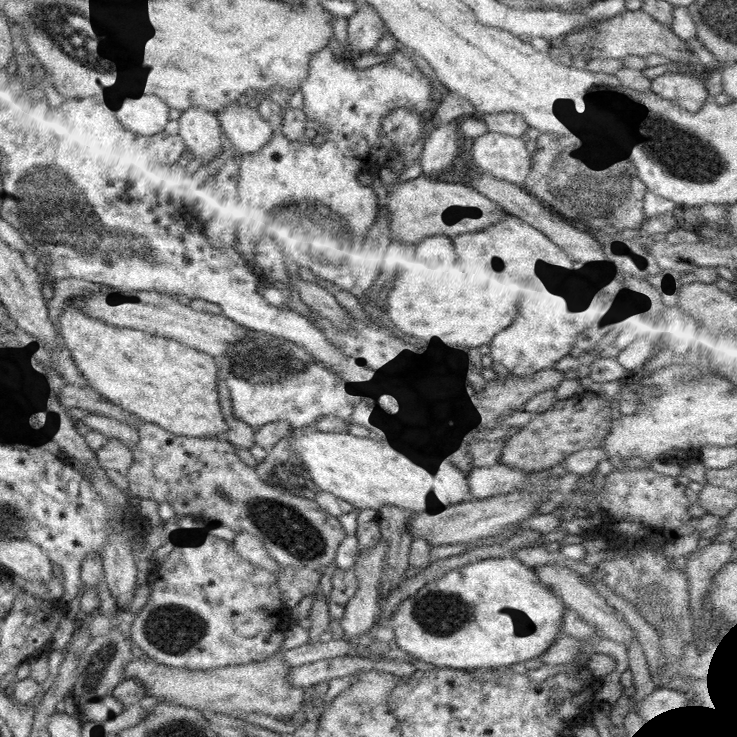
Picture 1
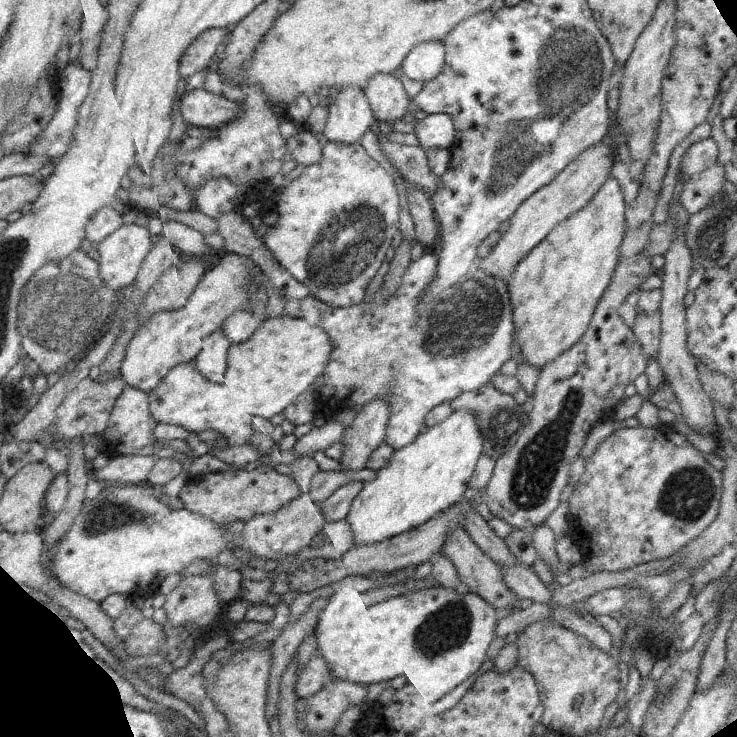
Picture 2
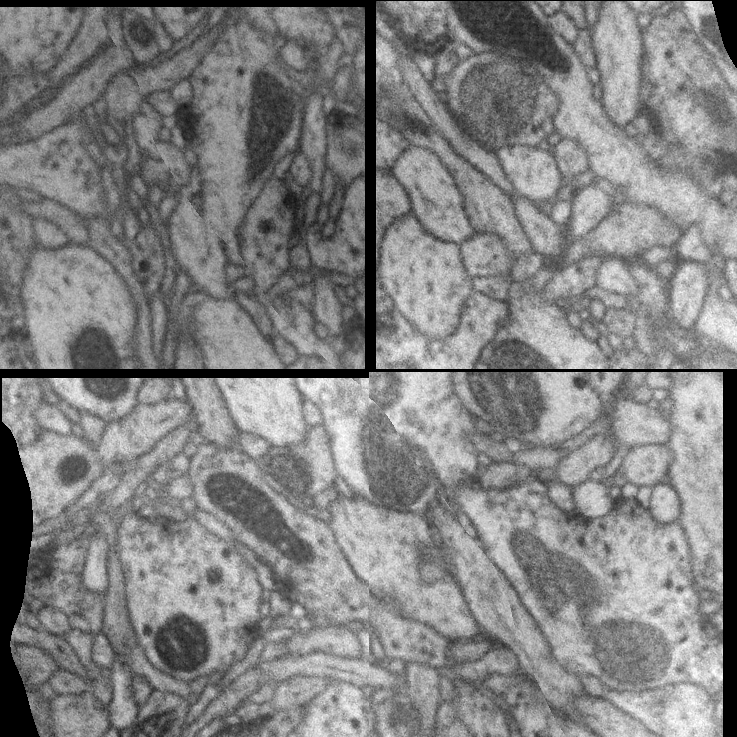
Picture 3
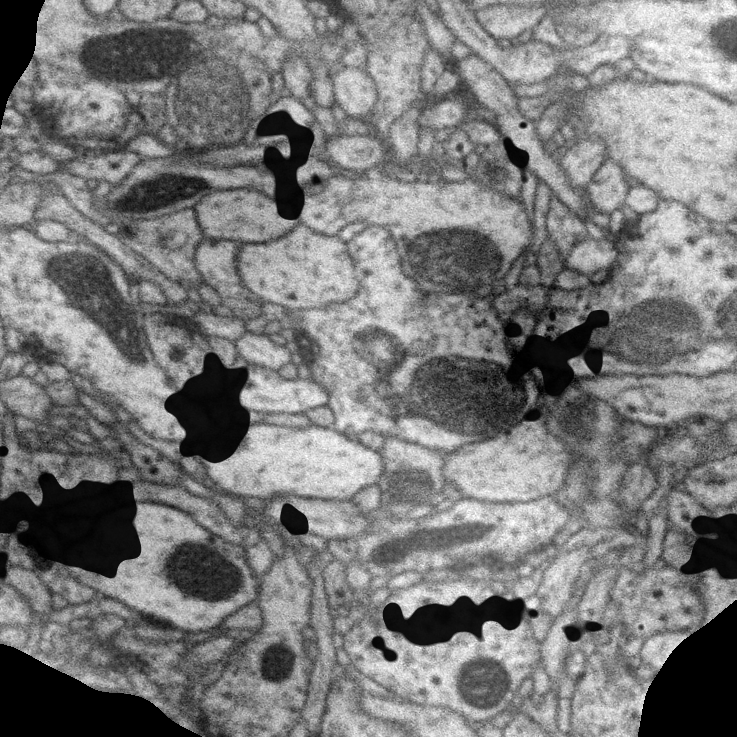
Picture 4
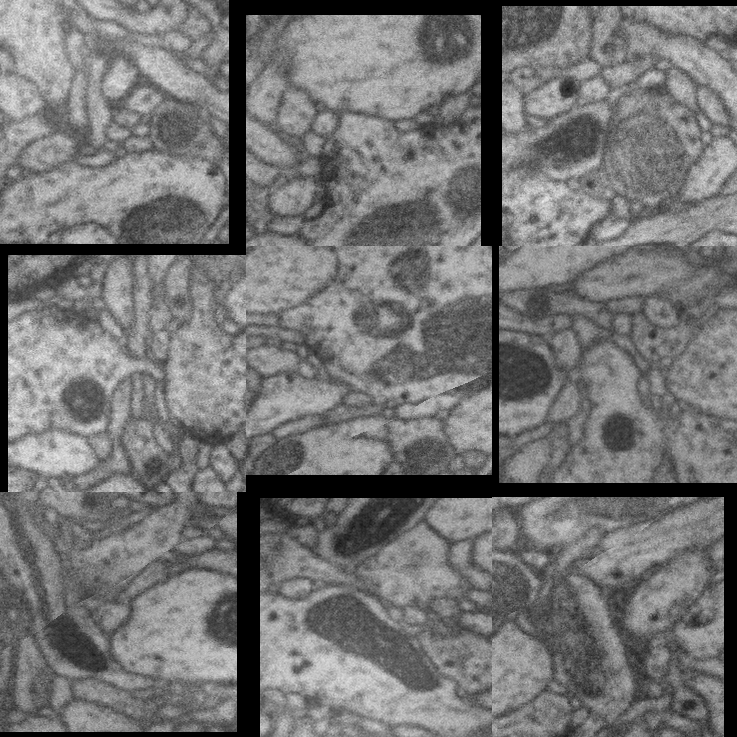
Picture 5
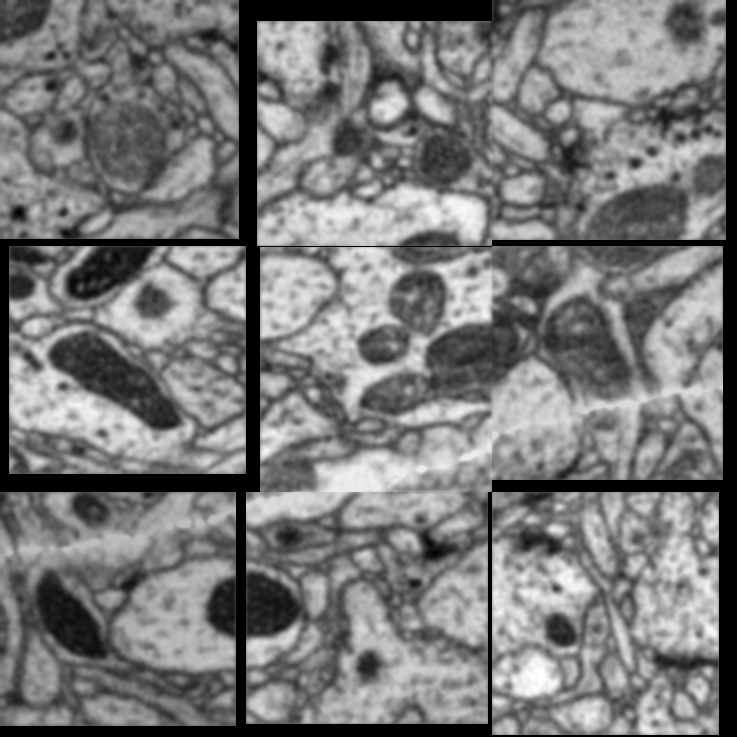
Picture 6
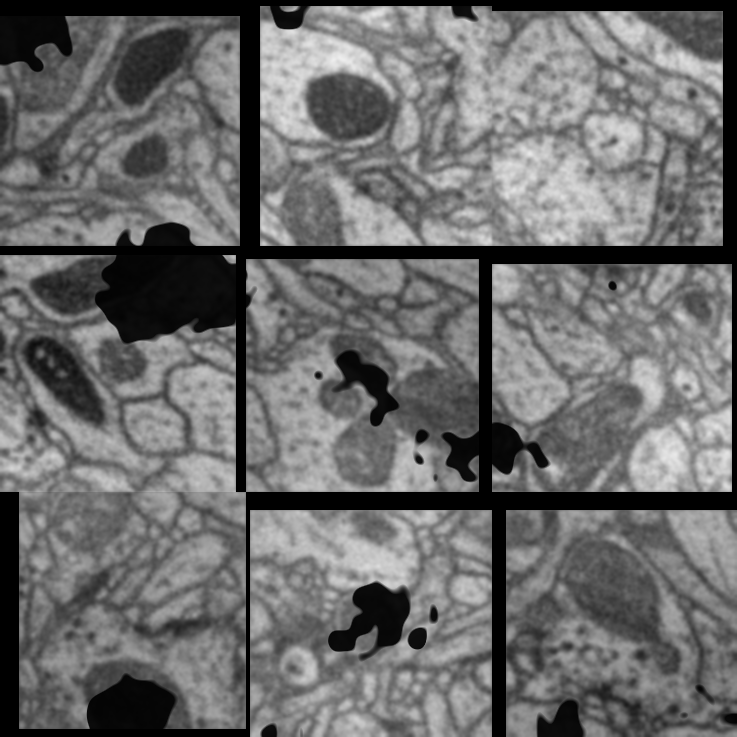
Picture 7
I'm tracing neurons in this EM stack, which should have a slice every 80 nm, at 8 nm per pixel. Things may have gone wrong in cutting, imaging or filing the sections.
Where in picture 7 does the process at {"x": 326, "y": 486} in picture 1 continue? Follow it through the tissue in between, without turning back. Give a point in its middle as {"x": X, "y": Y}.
{"x": 342, "y": 225}

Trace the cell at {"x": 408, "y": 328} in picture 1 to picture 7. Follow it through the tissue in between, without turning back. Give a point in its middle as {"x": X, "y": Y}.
{"x": 227, "y": 415}

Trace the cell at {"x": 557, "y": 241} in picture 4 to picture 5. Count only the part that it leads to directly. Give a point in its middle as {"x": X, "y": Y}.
{"x": 251, "y": 168}

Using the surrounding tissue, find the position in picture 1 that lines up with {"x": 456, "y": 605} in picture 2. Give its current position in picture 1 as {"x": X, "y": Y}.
{"x": 425, "y": 602}

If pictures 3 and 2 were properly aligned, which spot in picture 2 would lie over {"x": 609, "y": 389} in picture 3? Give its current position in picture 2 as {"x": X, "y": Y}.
{"x": 321, "y": 145}

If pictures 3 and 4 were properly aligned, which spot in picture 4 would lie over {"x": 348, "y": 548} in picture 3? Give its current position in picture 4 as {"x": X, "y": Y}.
{"x": 506, "y": 491}

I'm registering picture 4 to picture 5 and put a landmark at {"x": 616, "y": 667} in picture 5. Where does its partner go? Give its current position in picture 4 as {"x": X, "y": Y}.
{"x": 617, "y": 498}

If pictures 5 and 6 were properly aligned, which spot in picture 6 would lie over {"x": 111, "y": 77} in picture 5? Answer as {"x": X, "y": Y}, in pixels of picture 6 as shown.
{"x": 378, "y": 107}

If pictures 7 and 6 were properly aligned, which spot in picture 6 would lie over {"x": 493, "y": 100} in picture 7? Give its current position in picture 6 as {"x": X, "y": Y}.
{"x": 415, "y": 664}

